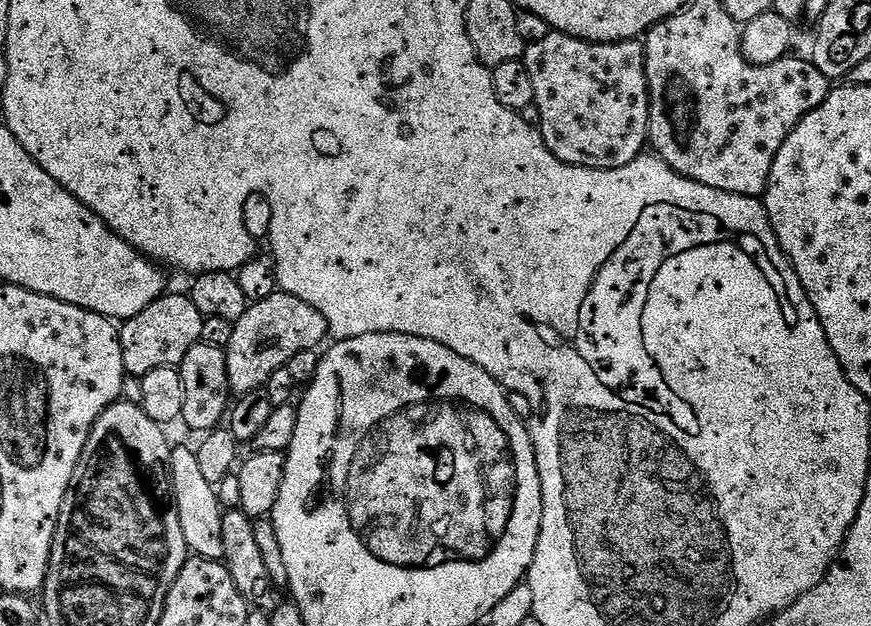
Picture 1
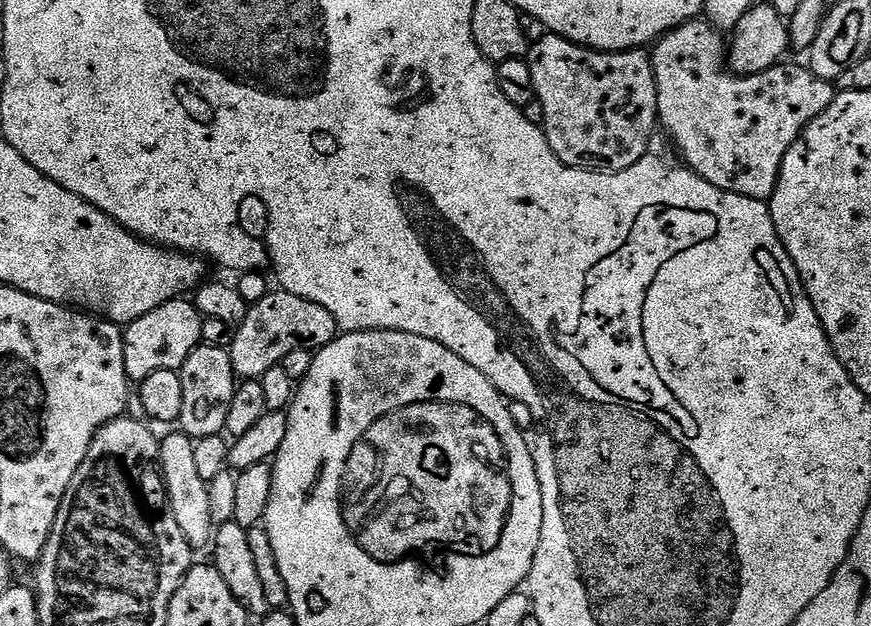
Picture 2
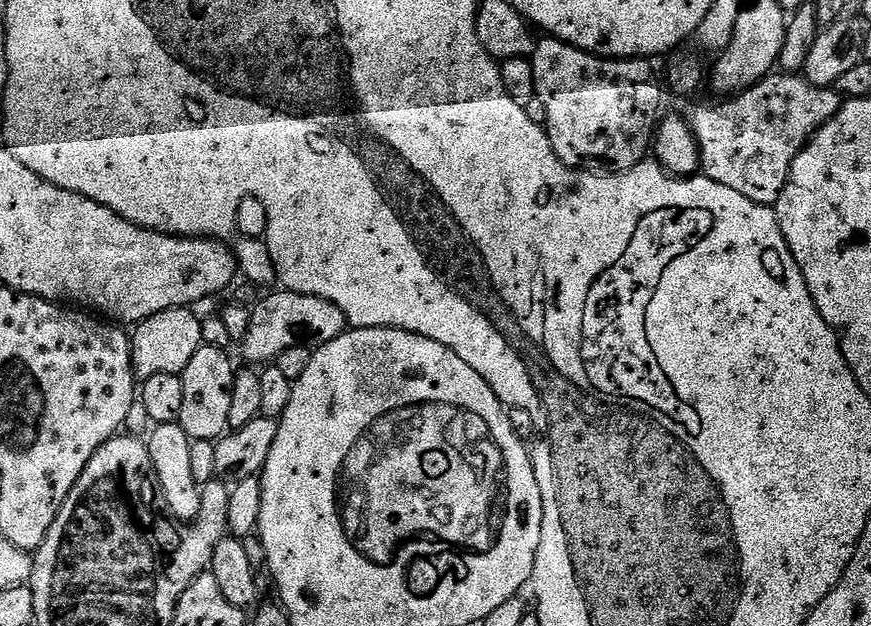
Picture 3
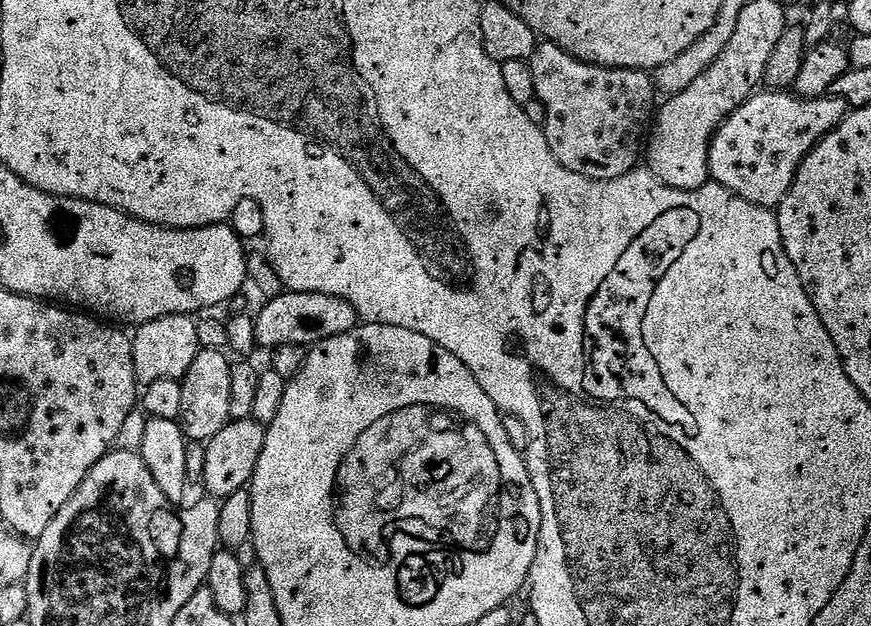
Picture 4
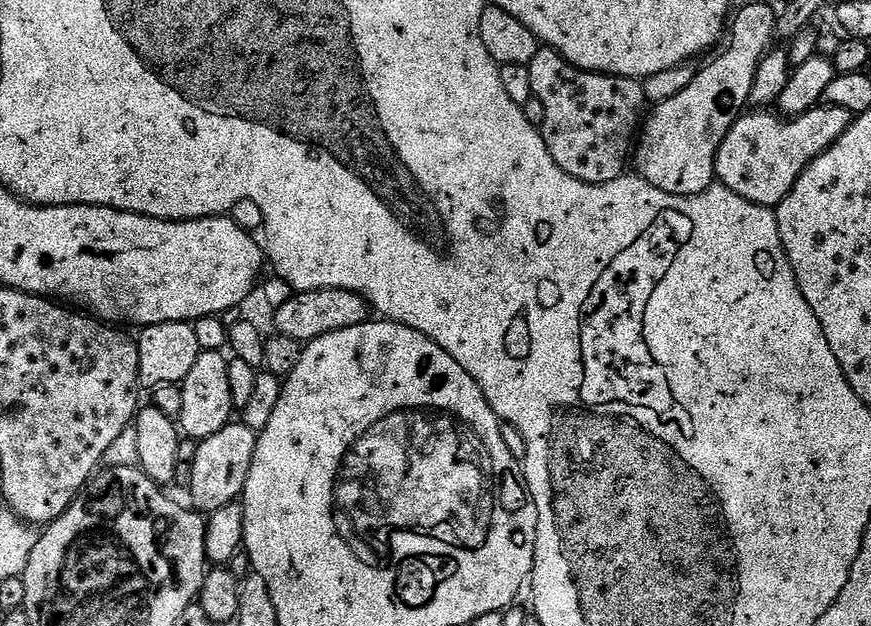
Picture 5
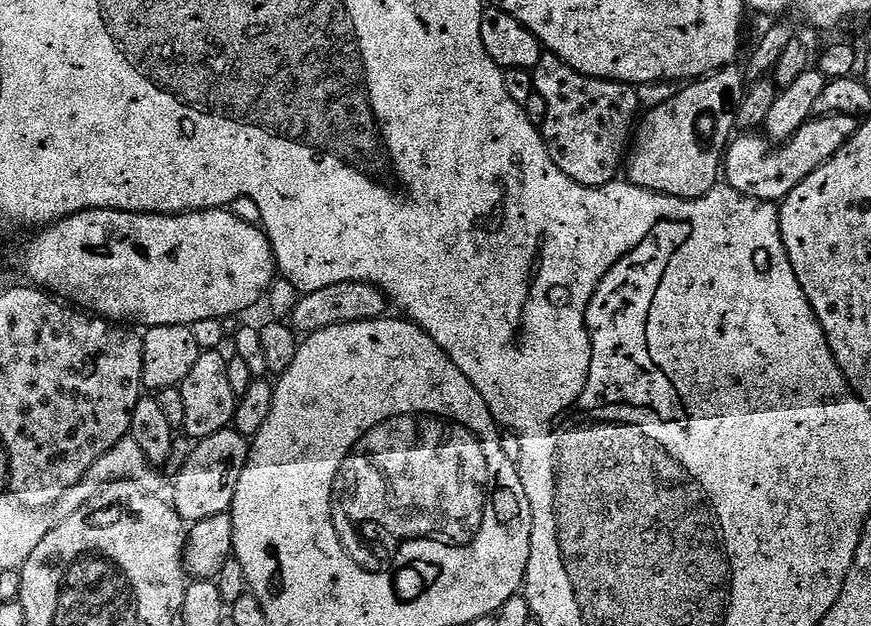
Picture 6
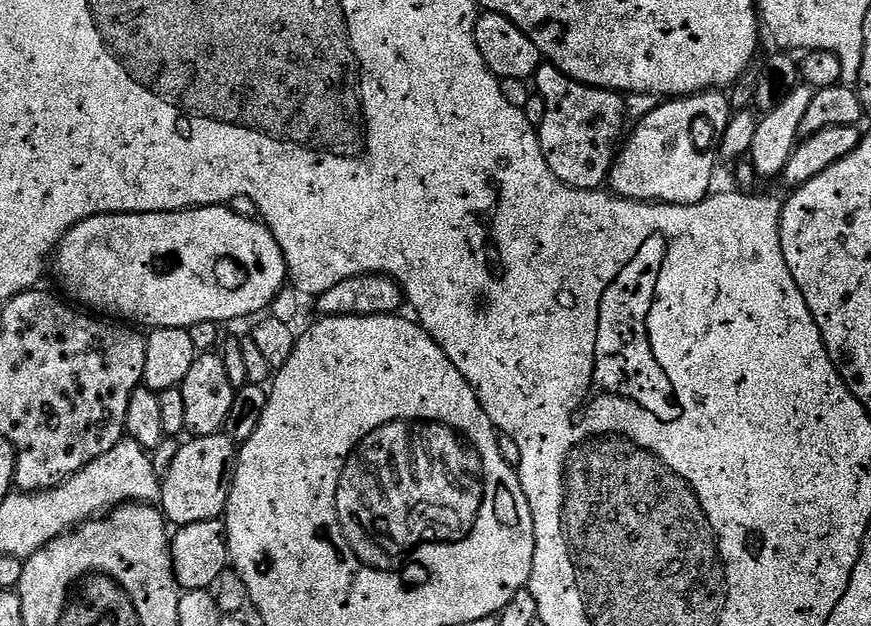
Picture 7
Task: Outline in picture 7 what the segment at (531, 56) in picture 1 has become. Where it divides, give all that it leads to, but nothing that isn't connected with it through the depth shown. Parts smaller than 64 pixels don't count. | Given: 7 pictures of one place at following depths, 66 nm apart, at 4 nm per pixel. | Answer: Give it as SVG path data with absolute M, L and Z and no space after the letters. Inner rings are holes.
M547 62L536 71L534 88L546 102L546 118L538 126L538 135L546 166L550 166L554 178L578 190L603 189L616 161L622 140L620 131L626 123L621 93L580 84Z

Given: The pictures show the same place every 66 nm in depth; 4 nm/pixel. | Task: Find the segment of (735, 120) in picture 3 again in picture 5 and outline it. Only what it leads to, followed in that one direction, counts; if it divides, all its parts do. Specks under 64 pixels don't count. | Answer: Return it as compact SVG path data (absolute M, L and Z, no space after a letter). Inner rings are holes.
M825 103L791 118L770 113L748 110L733 122L716 152L716 180L758 206L775 209L788 197L790 190L794 190L798 178L814 158L830 150L830 146L850 130L854 114L848 108Z

